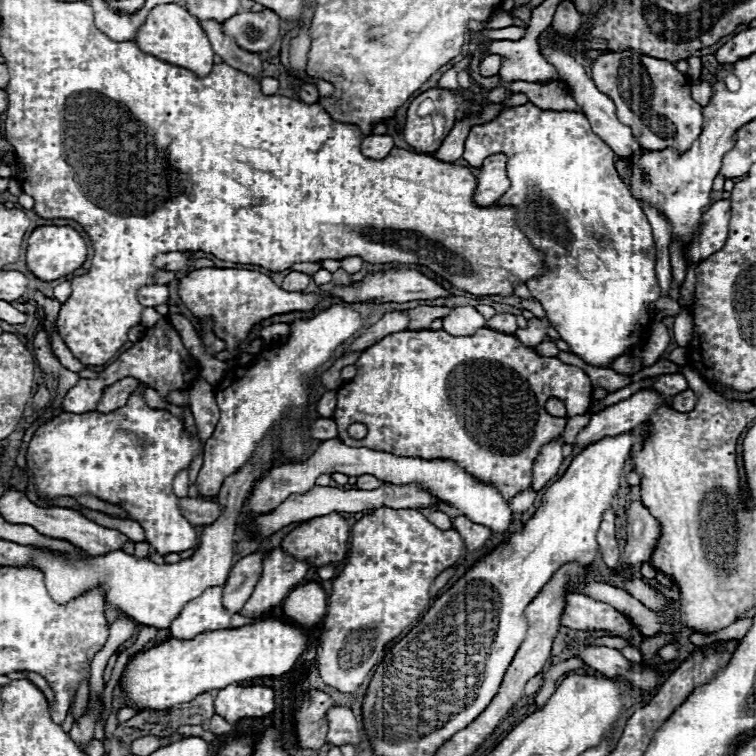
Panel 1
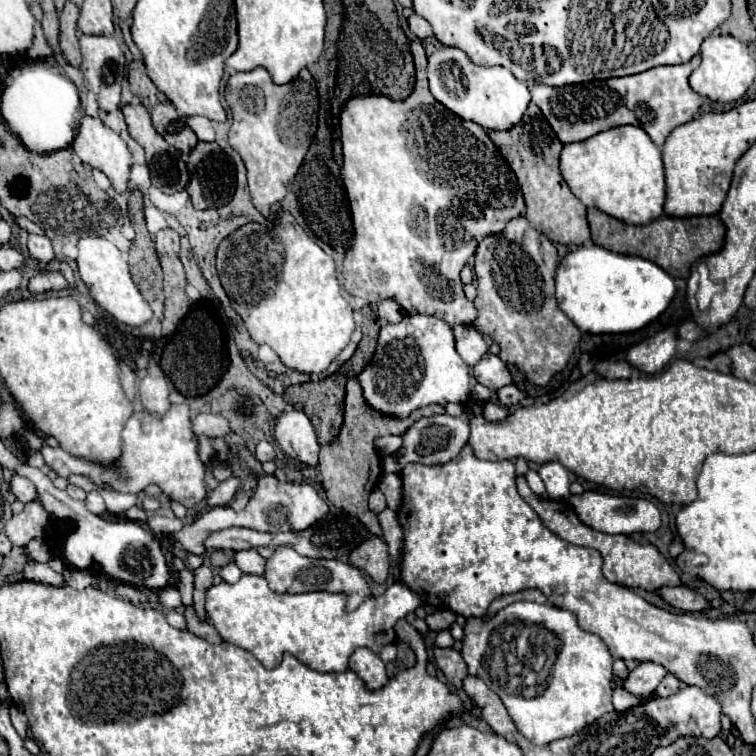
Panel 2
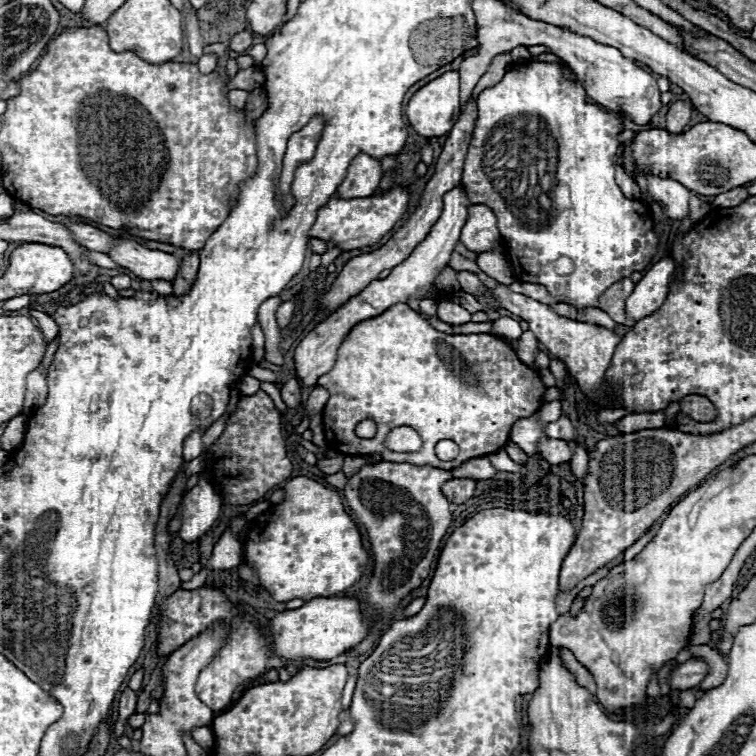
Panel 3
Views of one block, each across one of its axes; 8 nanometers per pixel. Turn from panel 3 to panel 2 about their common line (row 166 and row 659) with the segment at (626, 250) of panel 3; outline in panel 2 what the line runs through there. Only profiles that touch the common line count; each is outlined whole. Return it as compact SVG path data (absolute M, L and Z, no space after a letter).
M514 602L510 606L506 606L504 610L500 610L494 618L490 618L488 622L484 622L482 618L468 618L466 622L466 628L464 628L464 646L462 646L462 656L464 656L464 662L468 666L468 674L472 676L480 676L486 686L490 690L494 690L500 700L504 702L512 722L516 724L518 732L522 736L526 736L530 742L534 744L550 744L554 740L560 740L560 738L566 738L566 736L572 736L574 732L580 732L582 728L586 728L588 724L592 724L594 720L598 720L600 716L604 716L606 712L612 712L614 706L612 706L612 654L610 650L606 648L606 644L592 632L584 632L578 622L576 622L576 616L568 610L562 610L562 608L556 608L552 604L536 604L536 602Z

